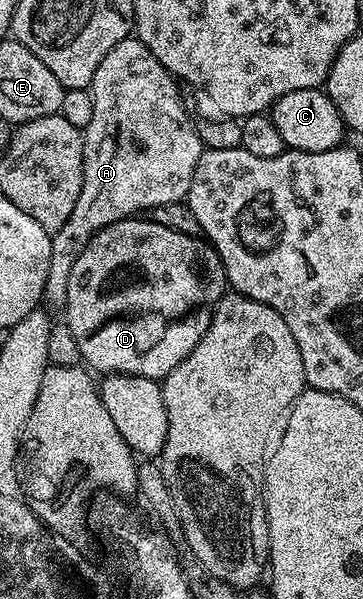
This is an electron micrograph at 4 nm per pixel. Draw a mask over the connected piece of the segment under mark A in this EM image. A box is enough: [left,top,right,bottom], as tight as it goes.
[43,36,205,311]

